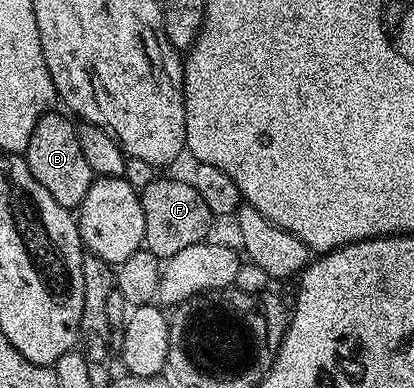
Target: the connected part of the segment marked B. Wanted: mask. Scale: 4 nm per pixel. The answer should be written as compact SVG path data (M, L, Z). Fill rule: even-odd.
M49 111L41 115L22 156L30 167L30 175L38 179L38 183L46 187L46 191L50 191L54 199L58 199L60 206L69 211L76 211L86 199L86 193L90 191L94 174L90 163L86 163L86 158L82 155L77 122L63 112L56 112Z

